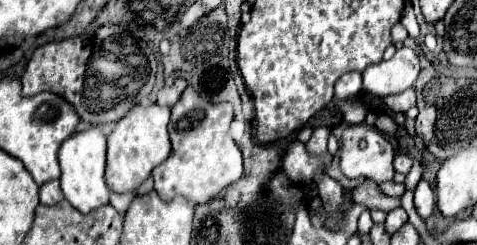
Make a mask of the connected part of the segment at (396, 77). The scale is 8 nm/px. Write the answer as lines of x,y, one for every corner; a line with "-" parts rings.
401,47
389,61
379,61
363,71
363,91
379,97
401,93
417,81
419,57
413,49

